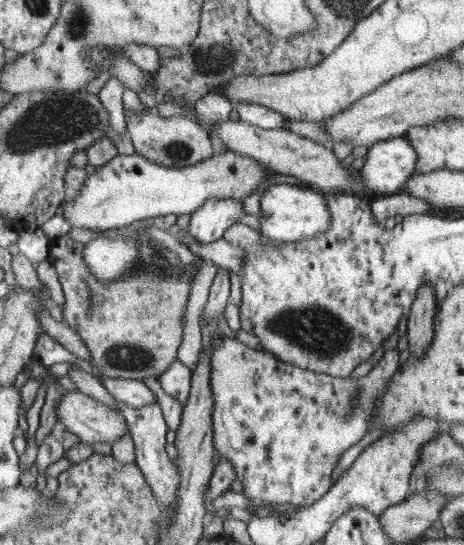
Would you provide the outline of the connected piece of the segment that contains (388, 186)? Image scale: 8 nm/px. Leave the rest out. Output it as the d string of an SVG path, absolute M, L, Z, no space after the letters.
M402 136L394 137L371 145L359 173L362 175L364 185L371 190L371 194L385 196L399 192L414 175L416 164L418 164L418 153L412 143Z

